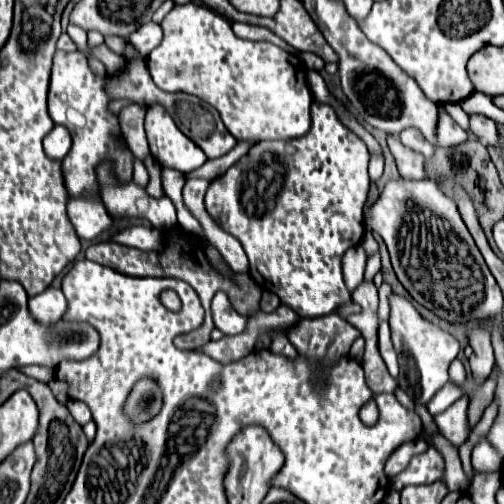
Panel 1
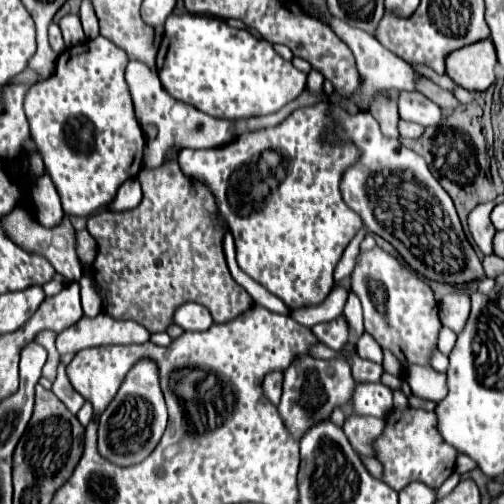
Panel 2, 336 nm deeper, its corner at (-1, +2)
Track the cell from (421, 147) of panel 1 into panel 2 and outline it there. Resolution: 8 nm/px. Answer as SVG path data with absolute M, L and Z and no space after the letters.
M401 120L399 122L399 132L401 132L401 138L419 138L425 132L425 128L421 124Z

